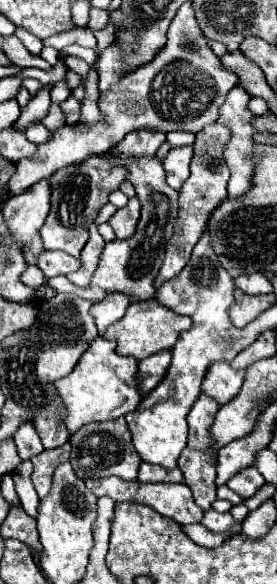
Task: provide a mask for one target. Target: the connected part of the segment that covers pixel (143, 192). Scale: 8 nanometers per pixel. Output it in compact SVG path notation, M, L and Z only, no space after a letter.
M157 156L153 158L129 158L127 160L127 176L135 186L137 198L141 202L141 220L137 224L137 234L129 240L115 240L109 242L101 254L99 266L91 278L91 284L87 288L75 286L69 282L67 276L55 276L47 284L55 288L57 292L73 292L79 298L85 298L89 302L101 302L111 292L123 292L129 298L137 300L149 300L155 296L155 278L159 274L159 268L165 258L165 246L169 236L173 234L173 226L177 220L177 192L165 182L163 164Z

